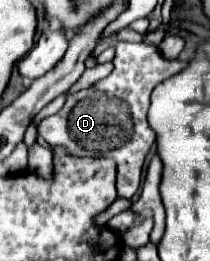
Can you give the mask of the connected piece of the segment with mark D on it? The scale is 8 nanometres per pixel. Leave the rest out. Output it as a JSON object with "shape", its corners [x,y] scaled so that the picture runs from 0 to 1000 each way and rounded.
{"shape":[[[562,157],[543,172],[543,203],[543,272],[505,303],[457,310],[438,333],[314,372],[305,410],[181,479],[181,517],[210,525],[238,563],[305,563],[352,602],[505,594],[543,609],[562,632],[562,755],[619,762],[667,709],[695,586],[743,540],[743,510],[705,471],[714,356],[752,318],[886,264],[895,241],[867,226],[771,218],[752,180],[714,165]]]}

